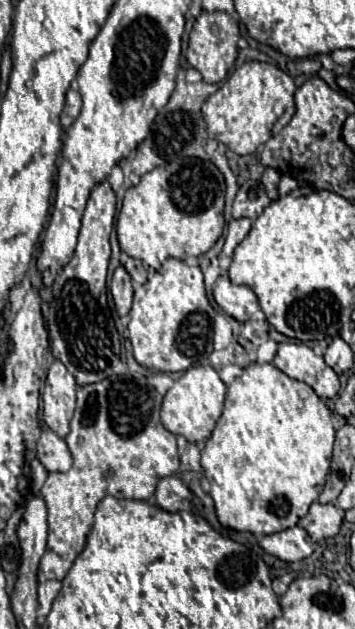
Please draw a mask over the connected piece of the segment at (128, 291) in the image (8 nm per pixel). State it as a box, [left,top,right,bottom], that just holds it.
[111,267,133,317]

